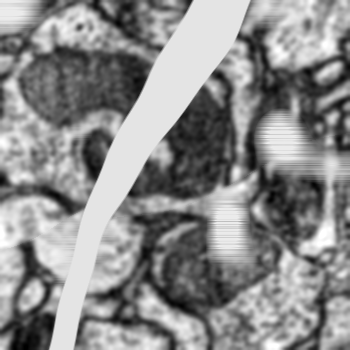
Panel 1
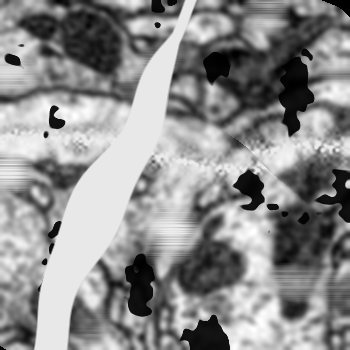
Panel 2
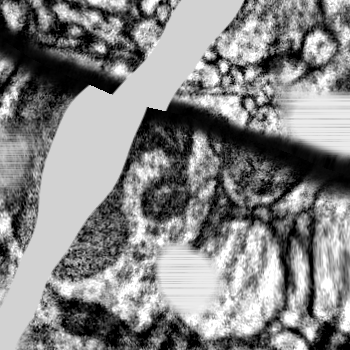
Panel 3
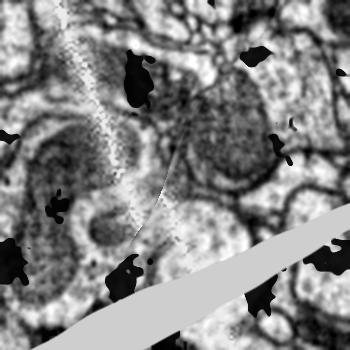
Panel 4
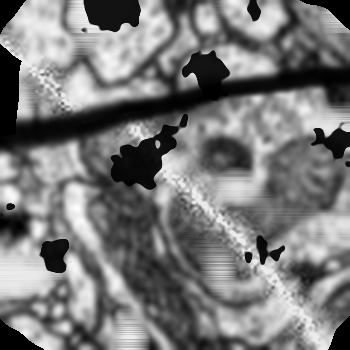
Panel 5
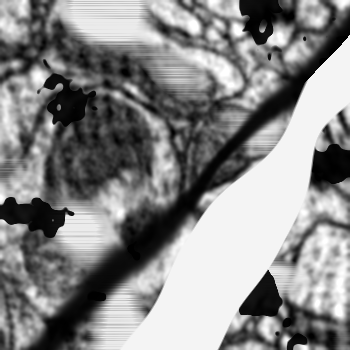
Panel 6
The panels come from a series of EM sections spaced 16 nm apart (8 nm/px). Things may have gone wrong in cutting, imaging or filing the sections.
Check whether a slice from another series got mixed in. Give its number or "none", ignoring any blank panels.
2

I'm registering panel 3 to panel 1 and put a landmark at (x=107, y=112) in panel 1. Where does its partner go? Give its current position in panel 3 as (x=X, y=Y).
(x=129, y=180)

